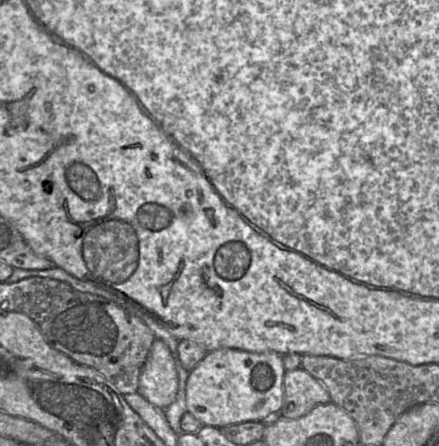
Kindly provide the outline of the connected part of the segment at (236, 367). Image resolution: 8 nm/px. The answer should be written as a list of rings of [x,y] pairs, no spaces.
[[[219,348],[207,352],[186,382],[186,407],[203,426],[222,428],[249,421],[267,423],[280,417],[283,379],[282,356],[274,352],[249,352]]]

